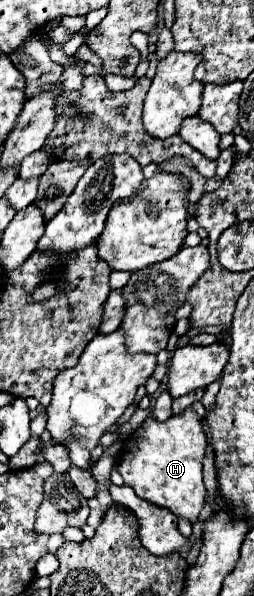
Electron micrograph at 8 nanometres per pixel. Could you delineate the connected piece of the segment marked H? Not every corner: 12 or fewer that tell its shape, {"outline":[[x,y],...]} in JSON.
{"outline":[[192,408],[146,418],[118,472],[136,496],[192,524],[206,436]]}

